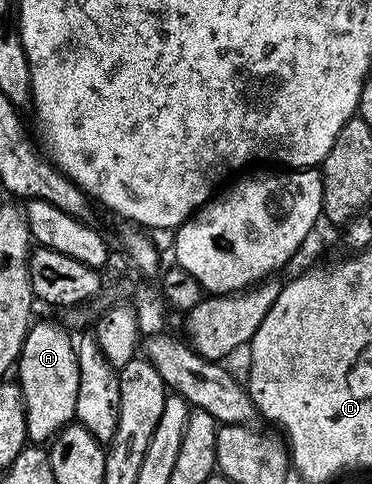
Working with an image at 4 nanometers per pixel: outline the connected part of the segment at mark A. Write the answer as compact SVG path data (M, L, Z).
M36 319L27 331L23 349L17 361L17 383L23 387L25 410L27 411L27 439L32 445L43 446L55 439L59 432L75 420L77 410L77 382L79 363L75 353L76 341L59 324L51 320Z

